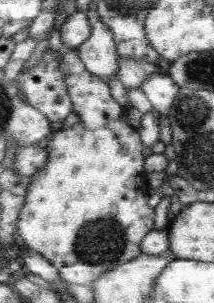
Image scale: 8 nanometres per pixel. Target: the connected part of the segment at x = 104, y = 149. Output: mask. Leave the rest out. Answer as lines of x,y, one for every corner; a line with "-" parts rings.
55,27
51,29
48,44
59,62
57,70
63,78
72,108
61,129
42,143
46,161
29,177
25,204
17,219
16,236
28,249
40,254
63,281
92,286
100,274
140,254
139,243
152,229
154,210
144,201
147,186
142,175
142,144
137,130
127,124
126,109
111,98
106,82
83,69
75,48
60,41
59,31

